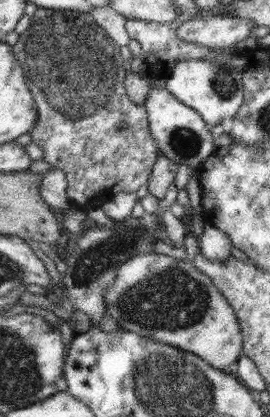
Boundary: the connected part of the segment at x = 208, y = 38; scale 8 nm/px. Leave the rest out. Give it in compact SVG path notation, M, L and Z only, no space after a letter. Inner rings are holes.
M202 16L182 22L175 37L186 44L210 50L232 49L236 43L249 37L254 25L248 21L234 20L231 16Z

